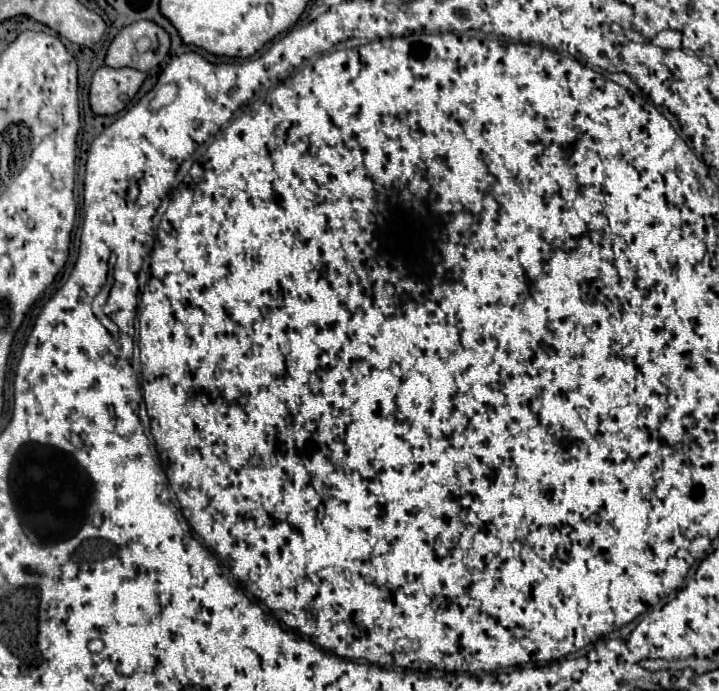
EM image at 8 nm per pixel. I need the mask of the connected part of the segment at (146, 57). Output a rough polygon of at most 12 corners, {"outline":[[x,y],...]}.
{"outline":[[154,21],[124,27],[106,65],[150,71],[170,51]]}

